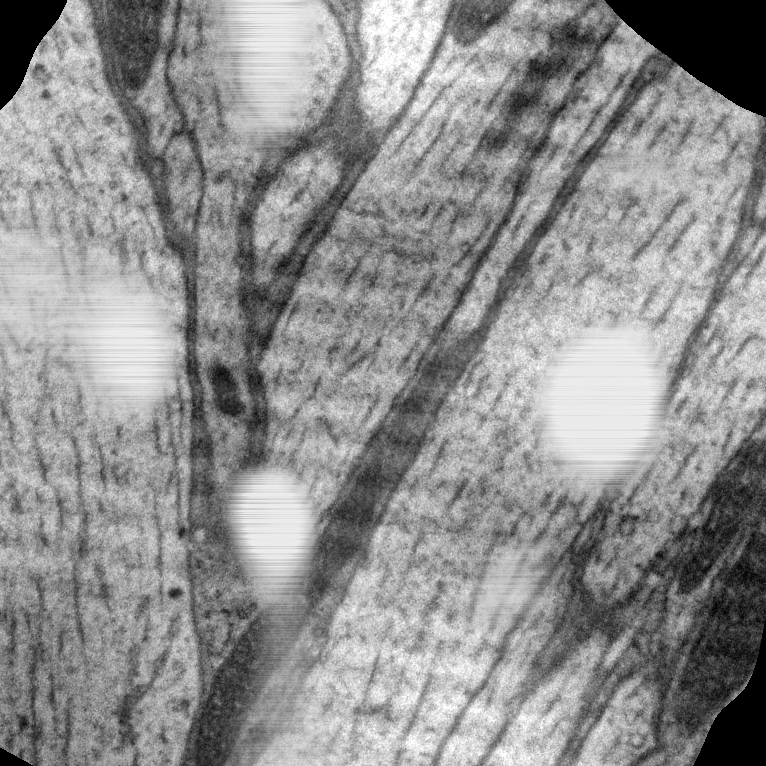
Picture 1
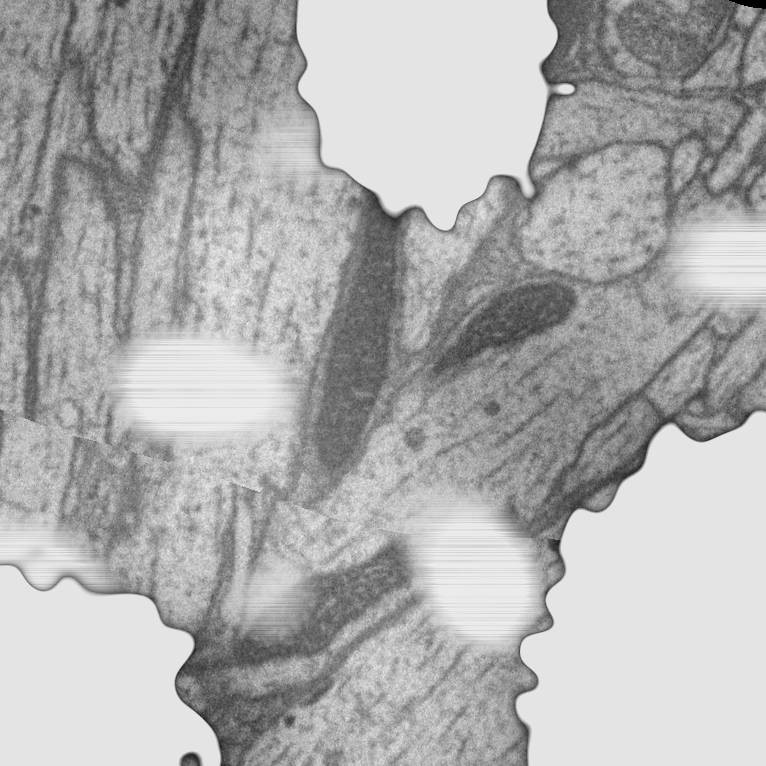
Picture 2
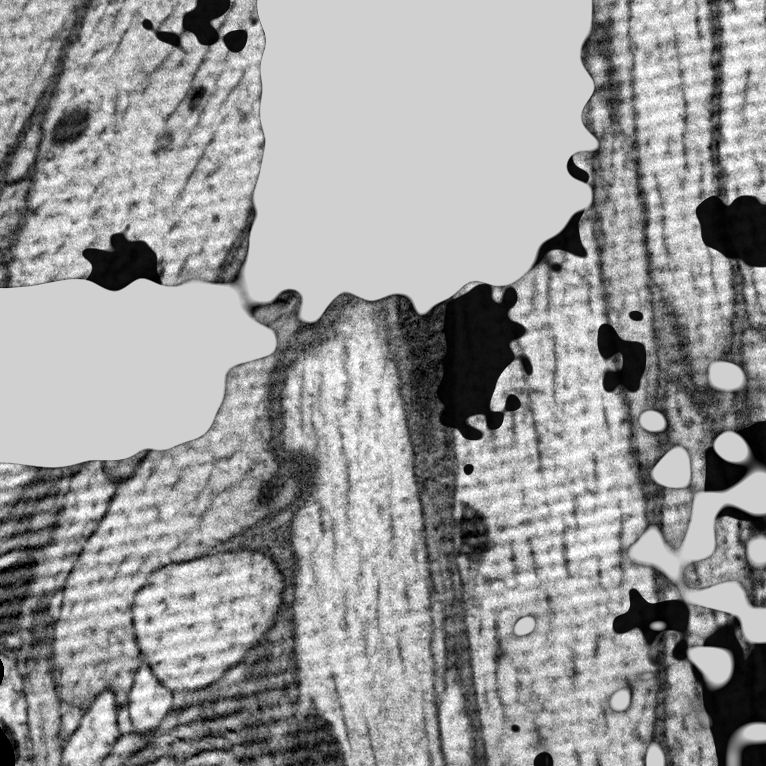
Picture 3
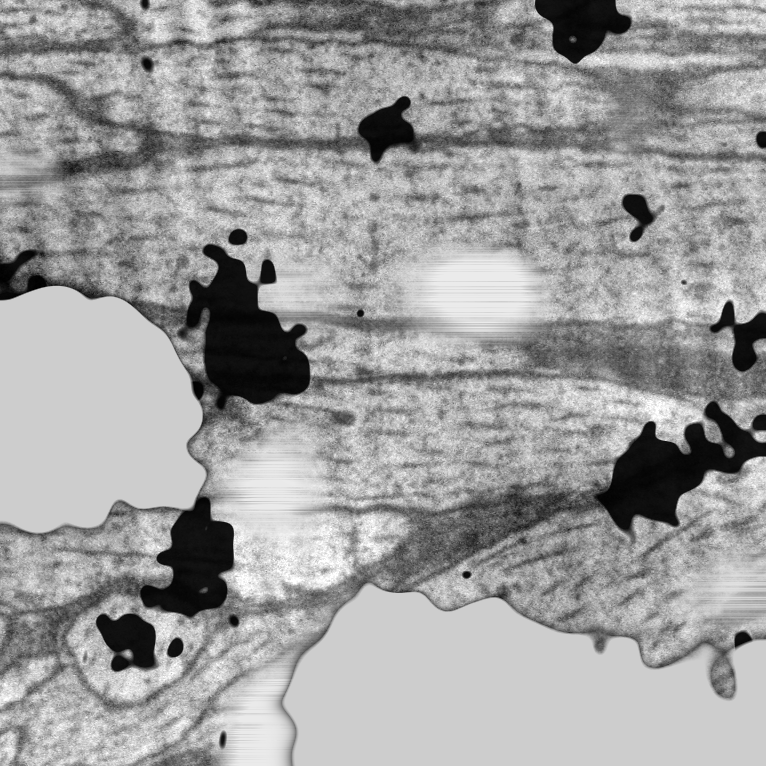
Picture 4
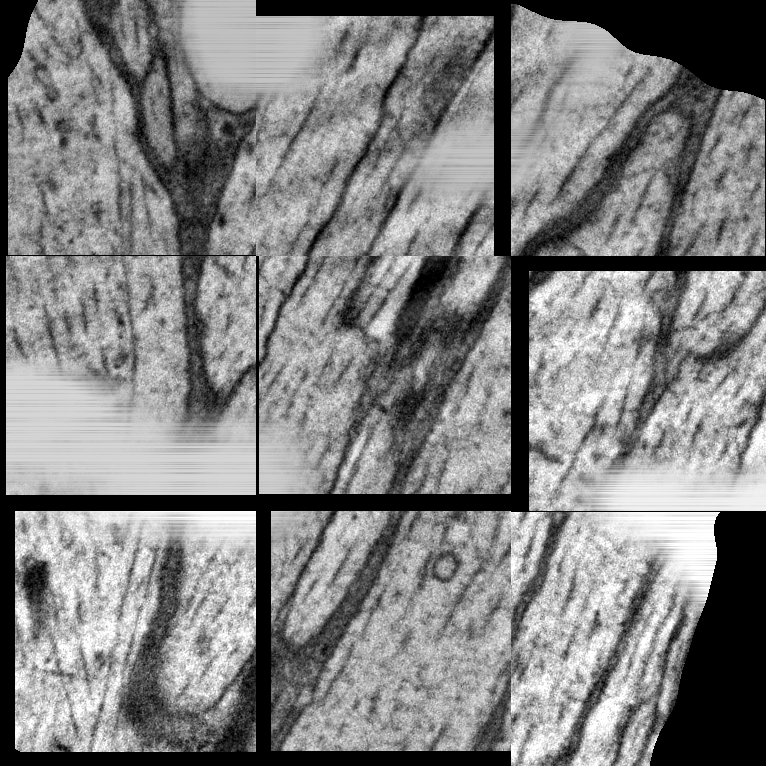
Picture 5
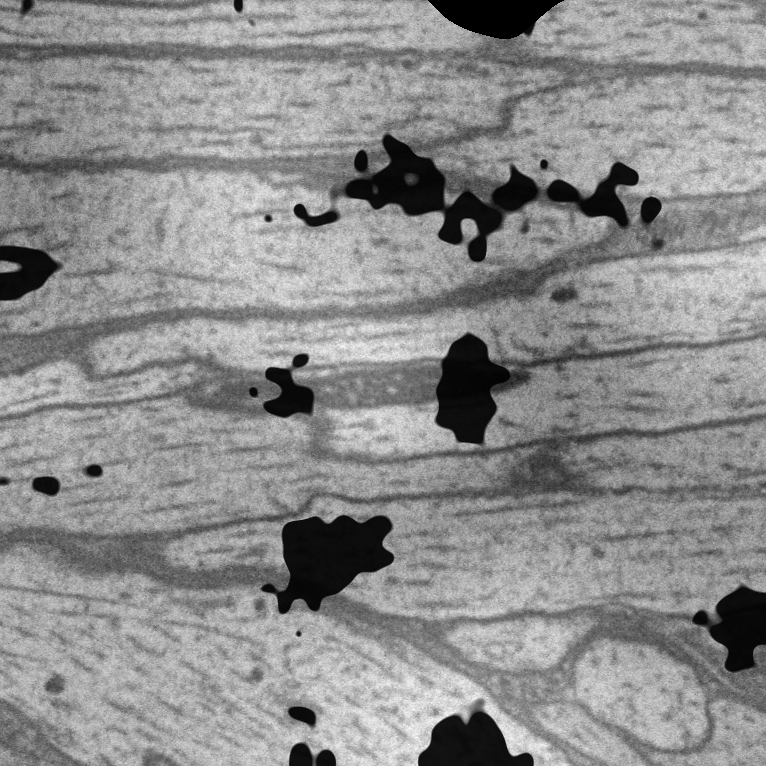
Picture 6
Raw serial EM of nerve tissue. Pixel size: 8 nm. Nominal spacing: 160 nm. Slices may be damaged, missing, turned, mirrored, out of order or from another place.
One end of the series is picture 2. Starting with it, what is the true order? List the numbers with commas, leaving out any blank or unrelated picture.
2, 3, 1, 4, 5, 6

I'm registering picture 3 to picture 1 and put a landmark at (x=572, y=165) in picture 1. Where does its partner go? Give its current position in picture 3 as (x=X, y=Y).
(x=463, y=660)

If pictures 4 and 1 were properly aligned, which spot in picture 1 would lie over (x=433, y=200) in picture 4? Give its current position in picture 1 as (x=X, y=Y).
(x=520, y=514)

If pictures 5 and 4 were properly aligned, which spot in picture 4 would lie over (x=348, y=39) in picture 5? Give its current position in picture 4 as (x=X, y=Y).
(x=61, y=545)

